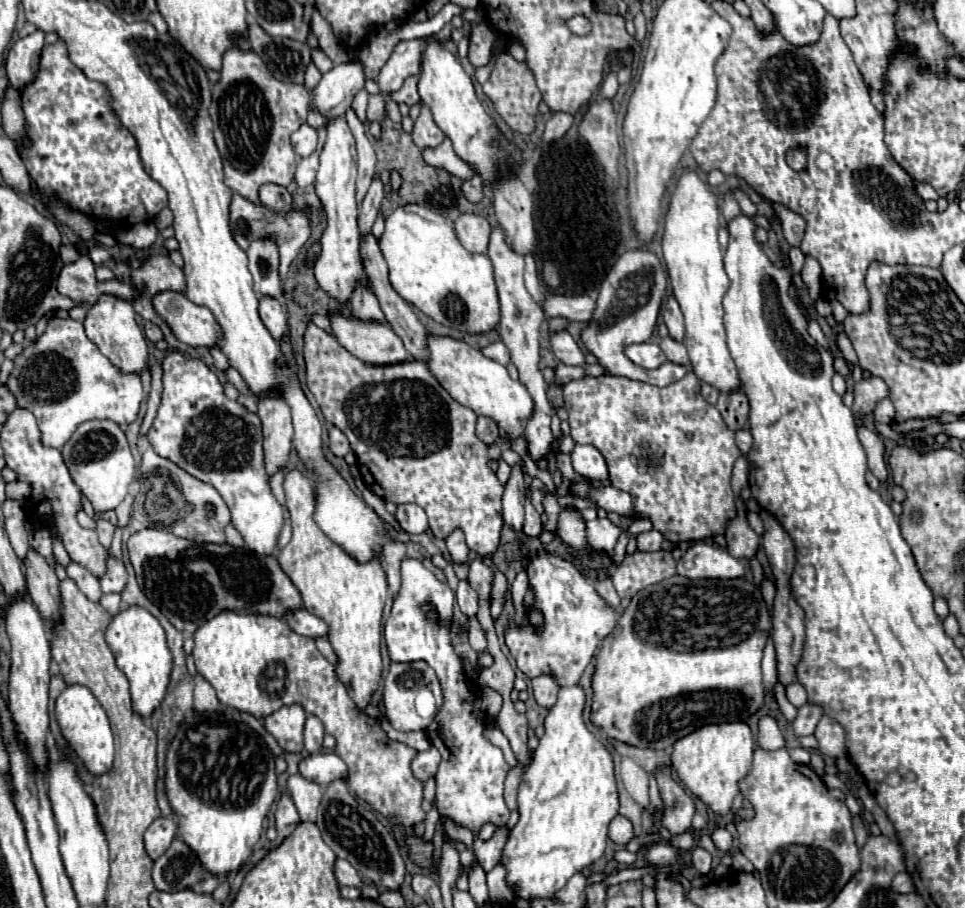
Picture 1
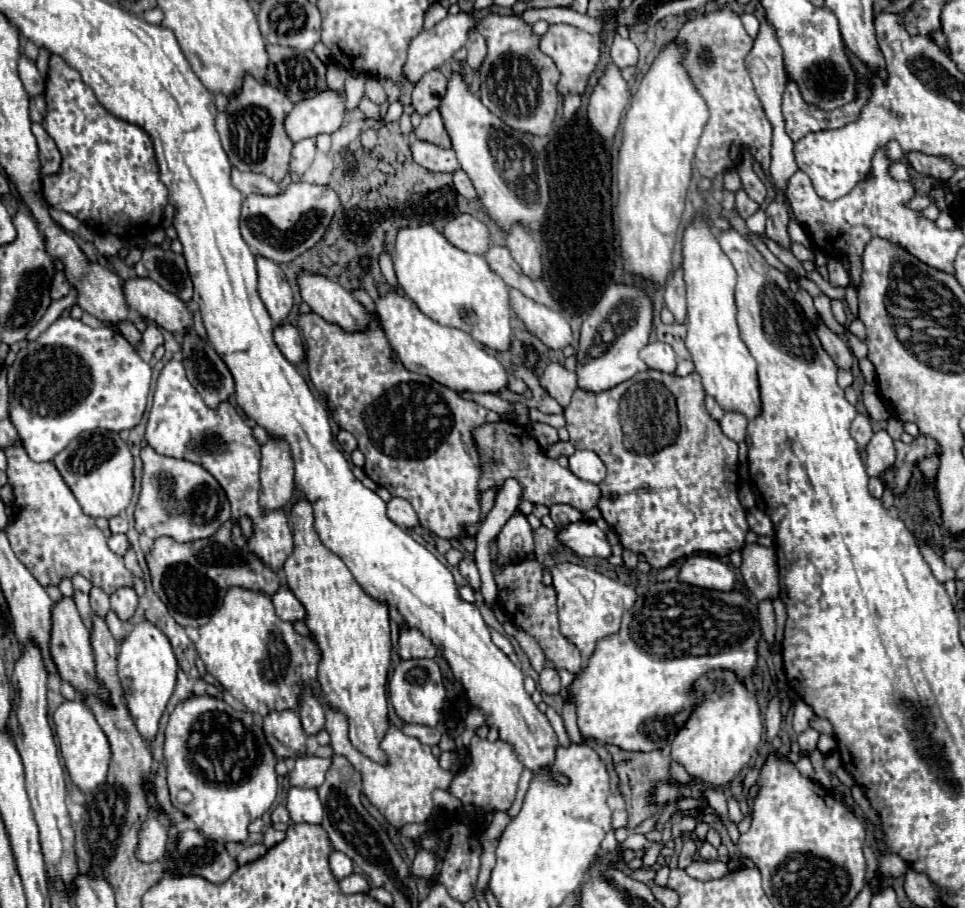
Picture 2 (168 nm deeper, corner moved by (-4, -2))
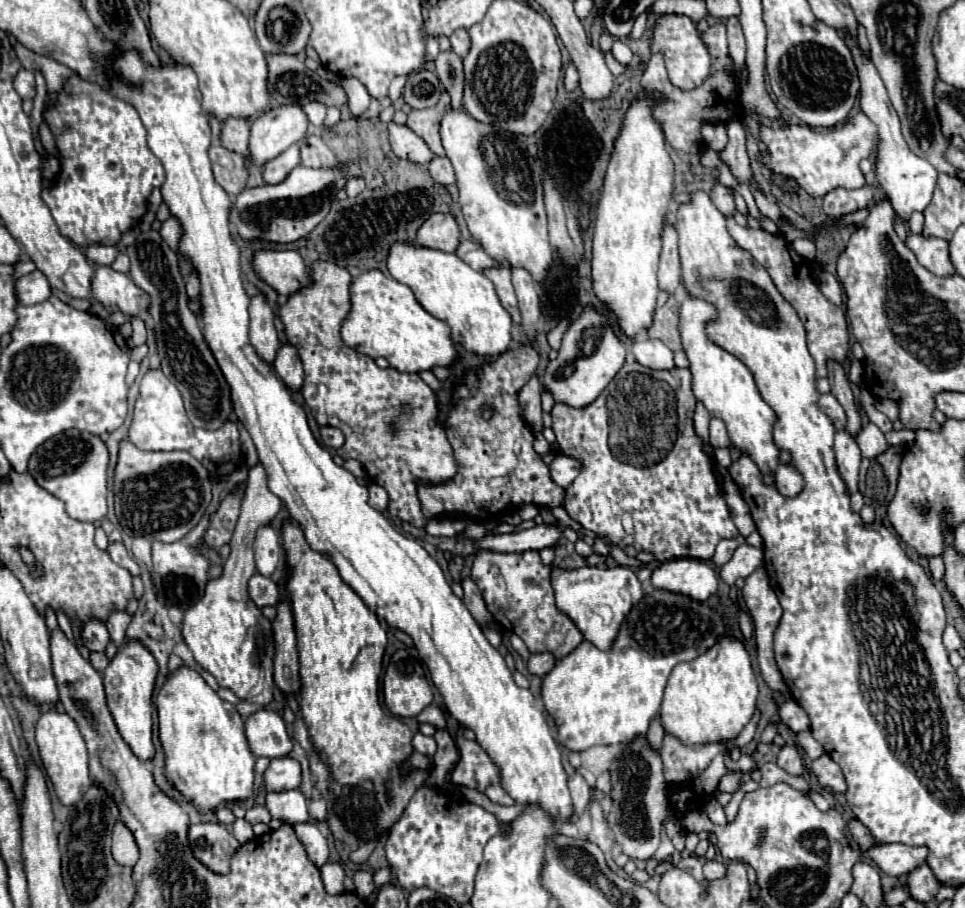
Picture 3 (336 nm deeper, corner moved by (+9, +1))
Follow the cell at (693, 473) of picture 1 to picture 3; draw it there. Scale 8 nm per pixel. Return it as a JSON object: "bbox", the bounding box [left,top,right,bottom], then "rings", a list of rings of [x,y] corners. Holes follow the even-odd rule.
{"bbox":[552,359,738,561],"rings":[[[628,359],[624,363],[624,367],[620,369],[620,373],[610,381],[610,385],[606,387],[604,393],[600,393],[600,397],[596,401],[592,401],[590,405],[582,407],[582,409],[576,409],[576,407],[570,407],[566,403],[554,403],[552,407],[552,431],[556,433],[556,441],[560,445],[560,451],[564,455],[572,455],[576,459],[582,461],[582,471],[580,475],[574,479],[574,483],[566,489],[566,501],[564,501],[564,509],[568,511],[568,515],[578,521],[584,529],[596,533],[598,537],[602,537],[608,545],[616,545],[620,549],[624,549],[626,545],[632,545],[636,551],[648,551],[656,557],[656,561],[668,561],[672,557],[694,557],[694,559],[712,559],[714,555],[714,549],[716,545],[722,541],[722,539],[734,539],[738,537],[738,529],[730,517],[730,509],[720,493],[720,485],[718,485],[718,479],[716,479],[716,469],[714,469],[714,457],[706,451],[704,447],[704,441],[696,435],[694,431],[694,423],[692,423],[692,415],[694,415],[694,405],[696,405],[696,397],[692,395],[692,389],[690,389],[690,371],[688,369],[670,369],[666,371],[668,373],[668,379],[658,379],[654,377],[654,373],[660,373],[660,371],[652,371],[648,367],[642,367],[638,365],[634,359]],[[630,515],[632,517],[632,525],[634,525],[634,533],[626,533],[624,525],[622,525],[622,519]]]}

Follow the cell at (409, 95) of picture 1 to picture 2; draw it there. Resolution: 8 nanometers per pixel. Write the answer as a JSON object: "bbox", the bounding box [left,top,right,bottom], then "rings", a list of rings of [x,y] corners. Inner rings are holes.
{"bbox":[413,70,447,116],"rings":[[[431,70],[427,72],[413,88],[413,108],[425,116],[427,112],[431,112],[433,108],[439,108],[441,98],[445,94],[445,86],[447,86],[447,78],[443,76],[443,72],[439,70]]]}

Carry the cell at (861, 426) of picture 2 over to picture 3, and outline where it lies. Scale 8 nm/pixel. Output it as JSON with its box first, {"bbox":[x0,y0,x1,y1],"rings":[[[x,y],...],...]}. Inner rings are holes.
{"bbox":[834,429,862,493],"rings":[[[846,429],[836,431],[834,453],[836,453],[838,471],[844,477],[850,493],[854,493],[858,489],[858,467],[860,467],[862,455],[860,455],[860,449],[856,445],[856,439]]]}

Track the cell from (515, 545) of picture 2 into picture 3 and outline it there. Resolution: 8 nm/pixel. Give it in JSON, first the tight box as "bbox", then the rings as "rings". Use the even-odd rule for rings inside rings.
{"bbox":[470,549,584,661],"rings":[[[482,549],[472,563],[470,577],[482,591],[494,621],[498,621],[502,629],[516,633],[526,643],[530,653],[552,653],[556,661],[560,661],[582,643],[584,637],[580,631],[554,605],[550,567],[540,563],[538,551],[496,553]]]}

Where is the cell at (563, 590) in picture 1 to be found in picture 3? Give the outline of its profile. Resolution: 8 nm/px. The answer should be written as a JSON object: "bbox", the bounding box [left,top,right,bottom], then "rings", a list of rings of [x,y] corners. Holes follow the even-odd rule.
{"bbox":[552,565,644,651],"rings":[[[552,565],[552,587],[554,587],[554,597],[556,597],[556,607],[574,621],[578,631],[592,645],[604,651],[610,649],[626,613],[644,595],[636,573],[628,567],[562,569],[562,567]]]}

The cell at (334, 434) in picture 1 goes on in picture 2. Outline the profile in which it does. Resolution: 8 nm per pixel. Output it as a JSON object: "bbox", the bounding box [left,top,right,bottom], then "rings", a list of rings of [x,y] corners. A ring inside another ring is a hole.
{"bbox":[337,430,357,450],"rings":[[[341,430],[341,432],[337,434],[337,442],[343,446],[343,450],[355,450],[355,448],[357,448],[355,436],[353,436],[351,432],[347,432],[347,430]]]}

